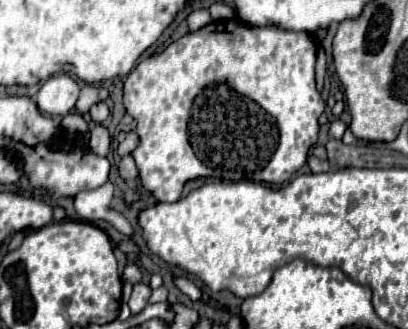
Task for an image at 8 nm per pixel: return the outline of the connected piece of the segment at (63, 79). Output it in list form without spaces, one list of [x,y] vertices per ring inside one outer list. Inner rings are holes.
[[[68,74],[52,76],[36,94],[40,110],[48,116],[66,116],[74,110],[80,86]]]

